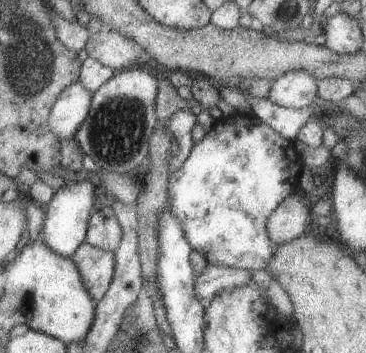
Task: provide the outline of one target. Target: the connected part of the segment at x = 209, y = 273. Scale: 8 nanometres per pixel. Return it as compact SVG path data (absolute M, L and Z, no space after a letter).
M206 263L206 269L194 277L194 293L198 299L206 297L209 301L214 294L220 293L224 289L242 287L242 285L250 283L250 279L253 277L248 270Z

